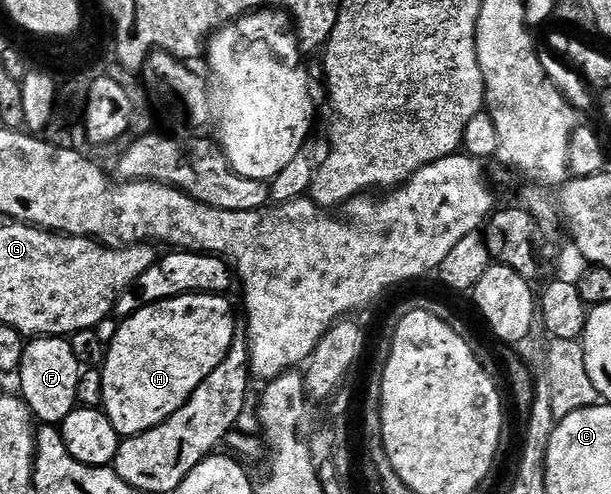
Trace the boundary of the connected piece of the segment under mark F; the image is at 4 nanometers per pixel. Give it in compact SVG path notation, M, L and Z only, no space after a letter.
M36 337L26 342L26 349L17 372L17 389L36 422L62 426L66 417L77 408L80 372L81 363L77 355L73 355L73 347L68 338Z

